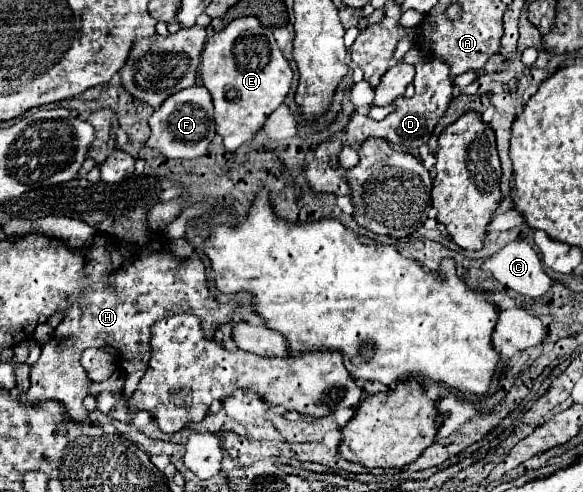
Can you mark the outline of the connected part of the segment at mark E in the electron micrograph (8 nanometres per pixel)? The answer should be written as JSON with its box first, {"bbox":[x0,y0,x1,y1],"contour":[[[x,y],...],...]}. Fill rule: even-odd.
{"bbox":[201,16,291,152],"contour":[[[243,16],[215,32],[201,52],[201,78],[215,106],[217,134],[223,136],[223,146],[235,152],[241,144],[253,140],[265,120],[285,100],[291,88],[291,66],[283,58],[273,32],[257,18]]]}

